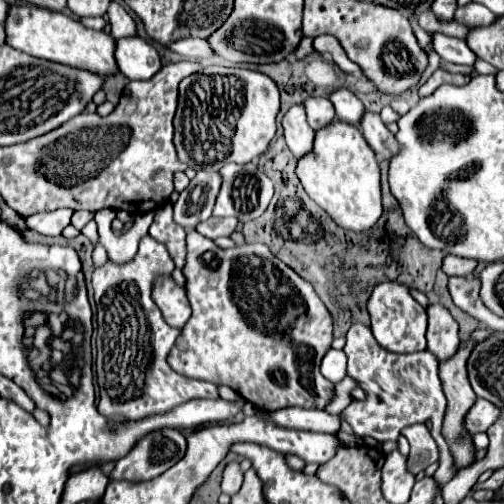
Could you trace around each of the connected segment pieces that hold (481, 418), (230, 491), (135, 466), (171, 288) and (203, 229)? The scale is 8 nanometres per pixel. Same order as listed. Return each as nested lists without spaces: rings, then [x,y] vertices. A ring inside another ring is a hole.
[[[477,399],[465,417],[465,427],[469,429],[471,435],[475,435],[479,431],[487,431],[497,421],[497,417],[499,417],[499,409],[495,405],[491,405],[489,401]]]
[[[229,463],[225,467],[225,473],[223,473],[223,481],[221,481],[221,493],[227,493],[227,495],[235,495],[239,491],[243,483],[243,471],[239,469],[239,463]]]
[[[161,429],[145,435],[137,445],[119,459],[109,475],[111,481],[149,481],[169,467],[173,467],[185,455],[185,437],[177,429]]]
[[[161,277],[159,281],[155,281],[153,301],[161,309],[167,325],[171,325],[173,329],[181,329],[191,317],[187,295],[181,287],[175,285],[171,277]]]
[[[211,217],[207,221],[203,221],[203,225],[197,227],[199,233],[207,235],[209,239],[217,239],[217,237],[229,237],[239,225],[239,219],[237,217]]]

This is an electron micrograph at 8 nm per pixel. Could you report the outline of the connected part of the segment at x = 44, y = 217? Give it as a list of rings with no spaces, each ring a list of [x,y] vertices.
[[[57,209],[57,211],[47,211],[47,213],[39,213],[33,217],[27,217],[27,225],[41,233],[41,235],[61,235],[63,227],[67,227],[69,219],[71,219],[73,211],[71,209]]]

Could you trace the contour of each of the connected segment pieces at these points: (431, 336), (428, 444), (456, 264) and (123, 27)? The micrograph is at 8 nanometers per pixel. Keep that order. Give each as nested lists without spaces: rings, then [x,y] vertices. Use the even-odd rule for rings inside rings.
[[[429,305],[429,329],[427,329],[427,349],[437,357],[439,363],[451,359],[459,349],[459,327],[451,313],[441,305]]]
[[[423,423],[409,425],[407,429],[403,429],[403,435],[407,437],[407,441],[411,445],[407,467],[413,475],[425,471],[425,467],[429,467],[431,463],[435,463],[439,459],[439,447]]]
[[[447,255],[443,259],[443,271],[447,275],[455,275],[455,277],[467,277],[475,271],[477,261],[473,259],[463,259],[463,257],[455,257],[455,255]]]
[[[115,1],[111,3],[109,11],[109,23],[111,23],[111,35],[115,39],[123,39],[123,37],[137,37],[137,27],[135,27],[135,21],[131,19],[131,15],[121,7],[117,5]]]

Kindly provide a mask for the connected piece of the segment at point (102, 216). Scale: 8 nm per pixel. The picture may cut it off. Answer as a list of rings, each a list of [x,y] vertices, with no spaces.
[[[101,209],[99,213],[95,213],[95,223],[99,227],[99,243],[107,249],[109,261],[113,261],[117,265],[125,265],[135,257],[139,239],[147,235],[149,225],[153,221],[153,215],[155,215],[155,211],[135,215],[133,227],[127,229],[125,233],[117,235],[111,231],[111,217],[115,217],[115,211]]]

